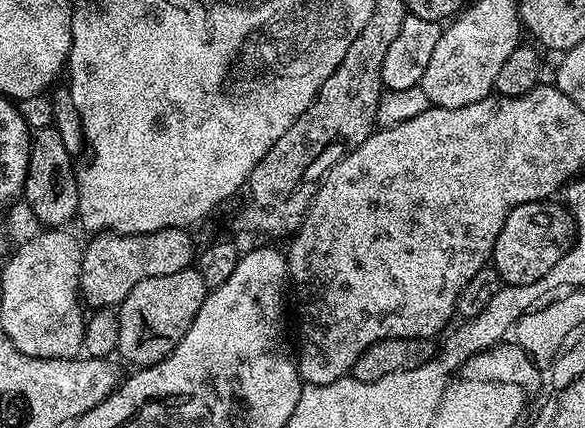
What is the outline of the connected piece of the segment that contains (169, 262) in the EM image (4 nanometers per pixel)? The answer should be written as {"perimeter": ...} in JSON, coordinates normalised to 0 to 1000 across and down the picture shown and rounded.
{"perimeter":[[[275,535],[226,547],[183,540],[159,551],[142,579],[138,640],[133,645],[138,701],[149,715],[154,710],[156,724],[200,717],[232,661],[326,626],[335,610],[335,579],[321,547],[318,535]]]}

